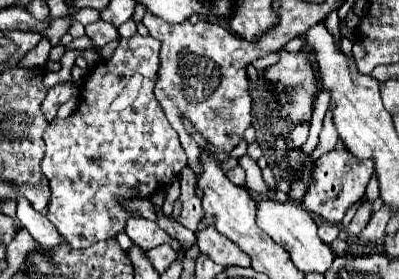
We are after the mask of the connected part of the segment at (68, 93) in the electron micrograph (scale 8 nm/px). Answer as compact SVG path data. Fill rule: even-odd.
M62 81L62 83L54 85L54 87L48 91L48 95L46 95L46 99L44 99L44 105L42 105L44 115L48 117L48 121L52 121L52 119L56 117L56 111L58 111L58 107L60 107L62 103L66 103L68 99L78 97L78 95L80 95L80 91L78 91L78 87L76 87L72 81Z

